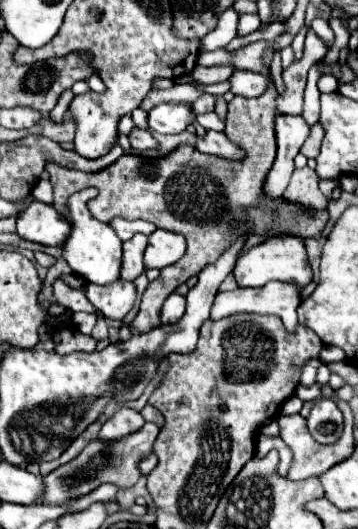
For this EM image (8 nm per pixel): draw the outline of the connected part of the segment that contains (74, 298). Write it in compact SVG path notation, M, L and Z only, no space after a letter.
M56 281L54 283L54 295L58 299L60 305L64 305L70 311L86 311L86 313L98 313L94 309L94 305L90 305L90 301L86 299L82 289L72 289L70 285L66 285L64 281Z

